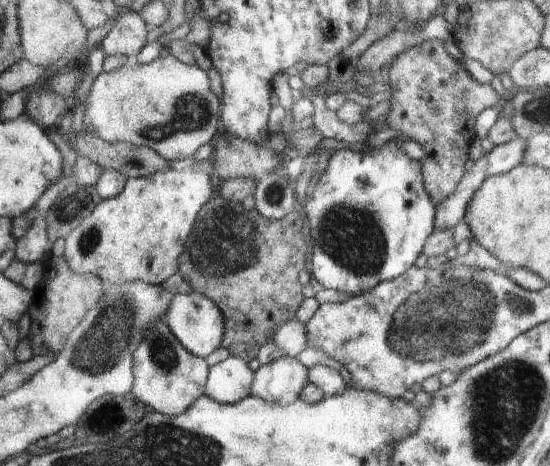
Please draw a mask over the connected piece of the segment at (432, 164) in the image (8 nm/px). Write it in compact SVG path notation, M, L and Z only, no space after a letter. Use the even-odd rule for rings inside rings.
M426 40L398 54L389 65L391 109L384 126L408 135L422 145L426 159L422 161L425 187L434 203L452 195L461 183L464 163L472 143L474 121L480 111L498 104L496 90L490 84L474 81L462 67L460 57L454 61L440 40Z

